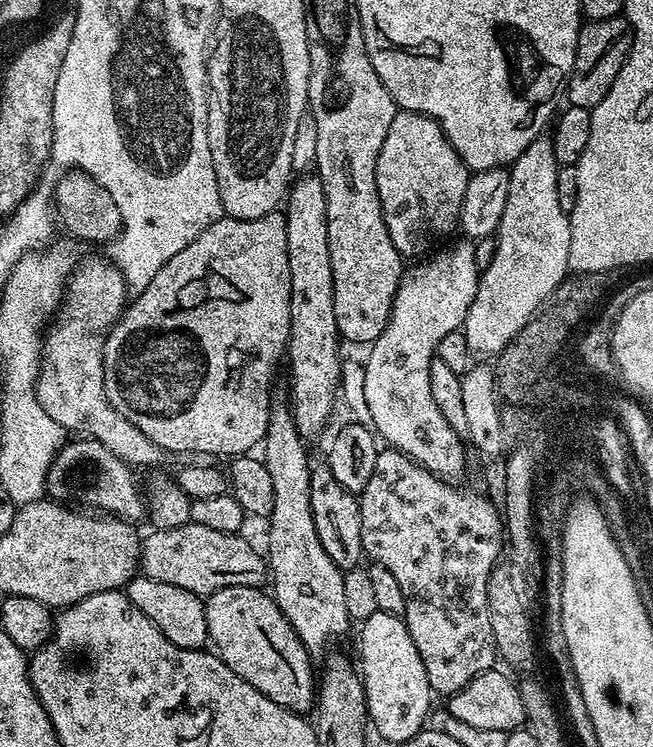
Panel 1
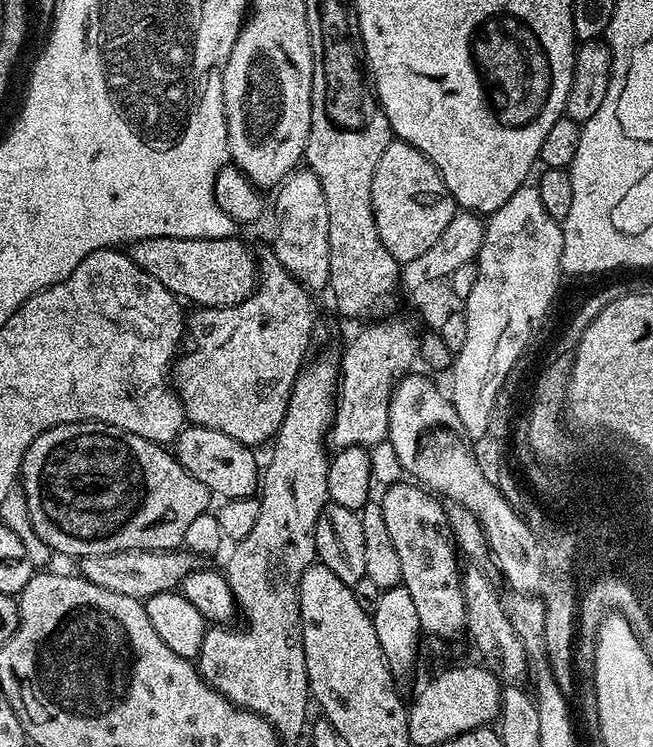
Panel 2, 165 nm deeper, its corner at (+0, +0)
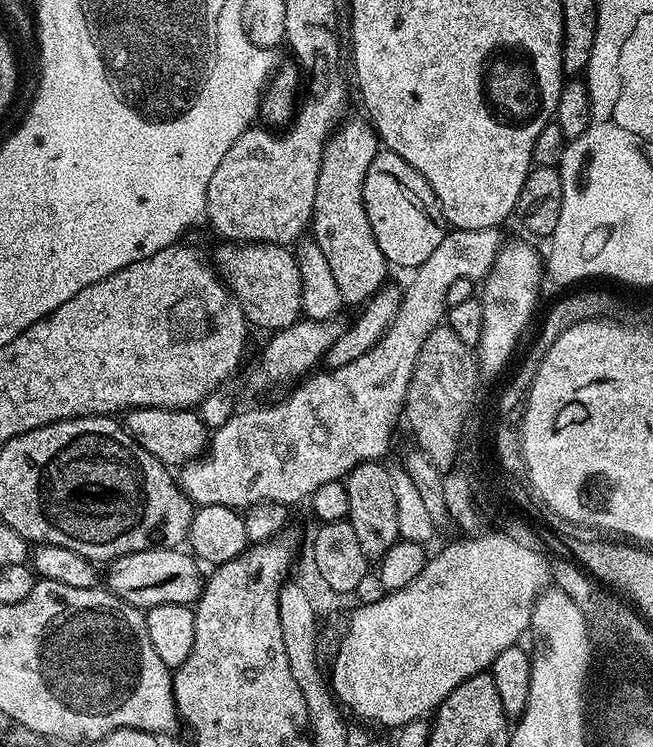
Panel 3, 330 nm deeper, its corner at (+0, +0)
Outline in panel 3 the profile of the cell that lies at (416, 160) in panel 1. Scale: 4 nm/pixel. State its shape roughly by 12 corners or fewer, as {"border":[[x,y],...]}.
{"border":[[387,150],[362,198],[393,269],[415,270],[442,242],[434,190]]}

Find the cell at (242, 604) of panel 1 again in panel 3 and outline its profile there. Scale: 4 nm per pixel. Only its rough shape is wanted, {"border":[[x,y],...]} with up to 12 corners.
{"border":[[147,548],[107,565],[106,587],[147,610],[195,605],[191,551]]}

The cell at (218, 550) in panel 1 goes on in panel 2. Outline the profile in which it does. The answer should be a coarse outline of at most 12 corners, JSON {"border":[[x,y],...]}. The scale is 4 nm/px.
{"border":[[187,550],[79,557],[102,590],[149,600],[196,571]]}

